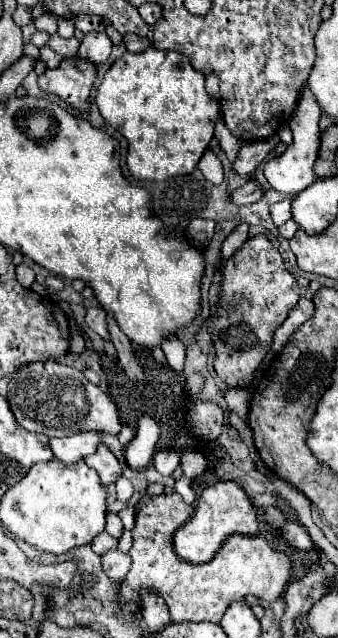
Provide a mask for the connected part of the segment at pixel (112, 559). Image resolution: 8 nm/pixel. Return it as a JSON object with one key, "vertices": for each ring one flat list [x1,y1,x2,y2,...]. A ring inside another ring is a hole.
{"vertices":[[109,550,107,554,101,556,101,562,103,562,105,574,115,582,123,582,123,578,127,576,127,572,131,568,129,554,123,554,119,550]]}

